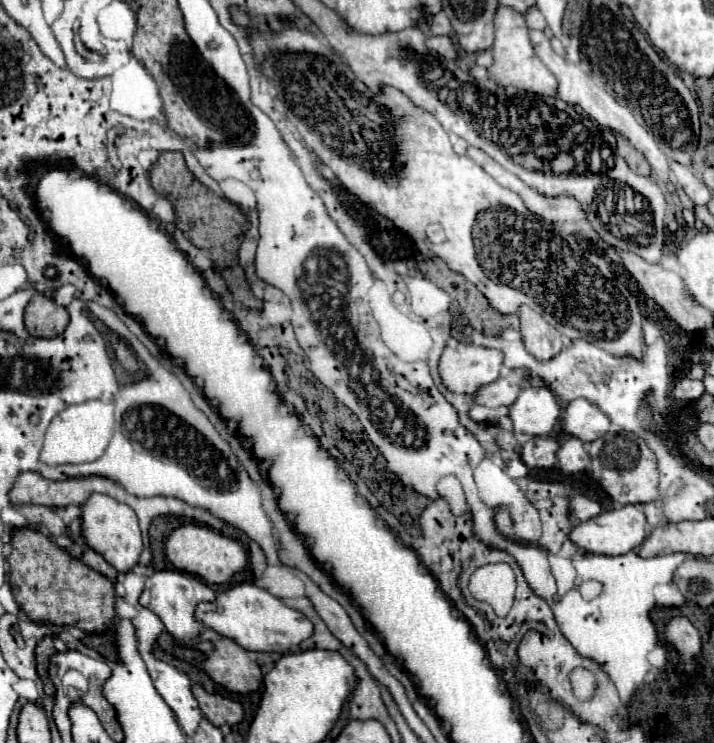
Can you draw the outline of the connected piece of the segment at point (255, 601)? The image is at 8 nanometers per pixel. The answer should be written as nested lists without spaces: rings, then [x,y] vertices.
[[[242,583],[228,591],[222,591],[214,603],[200,603],[196,607],[196,619],[220,635],[236,641],[246,651],[274,651],[292,653],[306,641],[314,625],[300,611],[286,607],[278,597],[254,583]]]

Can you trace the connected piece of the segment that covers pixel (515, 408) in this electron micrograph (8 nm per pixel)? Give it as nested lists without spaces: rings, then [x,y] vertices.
[[[526,387],[510,407],[514,431],[528,435],[550,435],[560,419],[562,407],[558,397],[546,387]]]

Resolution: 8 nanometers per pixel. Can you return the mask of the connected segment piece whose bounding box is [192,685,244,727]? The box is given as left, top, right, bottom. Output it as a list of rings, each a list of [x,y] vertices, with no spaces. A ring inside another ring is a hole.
[[[192,685],[192,693],[200,703],[200,709],[212,725],[222,727],[222,725],[236,725],[244,719],[244,709],[238,701],[216,695],[216,693],[206,693],[200,685]]]

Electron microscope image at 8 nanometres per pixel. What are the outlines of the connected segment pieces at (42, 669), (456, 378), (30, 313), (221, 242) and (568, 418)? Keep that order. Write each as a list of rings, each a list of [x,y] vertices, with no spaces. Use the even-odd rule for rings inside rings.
[[[44,637],[40,641],[40,645],[36,647],[36,663],[38,663],[38,675],[42,677],[44,685],[46,685],[46,691],[48,693],[54,693],[54,687],[52,687],[52,681],[48,679],[48,663],[50,663],[50,657],[56,653],[54,649],[54,639],[52,637]]]
[[[452,343],[440,357],[440,375],[446,389],[474,395],[480,387],[498,379],[504,353],[500,349],[470,343]]]
[[[36,293],[26,307],[24,323],[34,337],[58,337],[68,325],[68,311],[54,299]]]
[[[164,151],[160,153],[158,161],[150,169],[152,187],[158,195],[166,197],[174,209],[176,209],[176,225],[178,229],[196,245],[202,249],[208,249],[212,255],[212,261],[216,263],[216,269],[222,271],[222,277],[226,279],[228,289],[236,289],[234,299],[240,301],[246,307],[252,307],[258,303],[258,299],[252,295],[250,285],[244,277],[244,269],[238,265],[238,249],[240,241],[244,239],[244,233],[248,231],[248,219],[246,215],[238,211],[238,207],[230,201],[224,201],[214,191],[204,187],[186,167],[186,161],[182,153],[178,151]]]
[[[574,399],[564,411],[564,431],[582,439],[596,441],[610,427],[610,419],[588,399]]]

